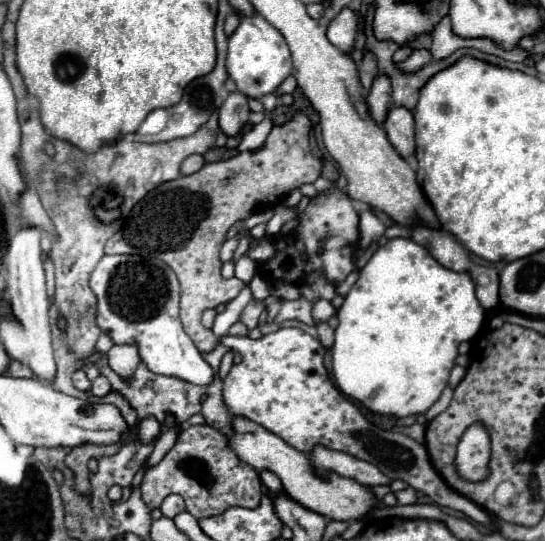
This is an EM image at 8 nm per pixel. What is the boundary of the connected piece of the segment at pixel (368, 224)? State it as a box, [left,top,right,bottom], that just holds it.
[359,212,385,250]

